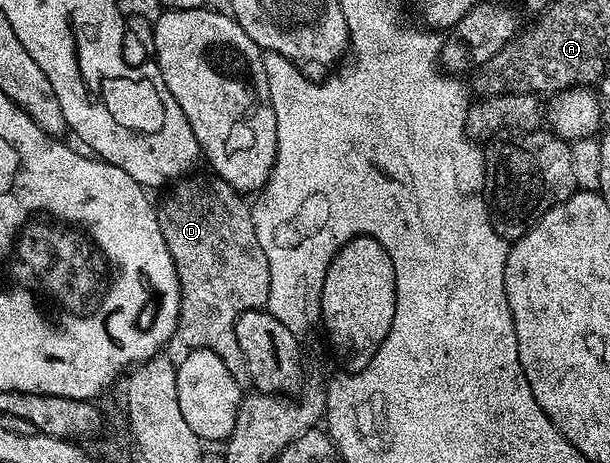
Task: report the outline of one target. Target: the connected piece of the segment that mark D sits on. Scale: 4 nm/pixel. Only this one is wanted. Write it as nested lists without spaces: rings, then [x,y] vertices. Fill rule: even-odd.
[[[183,178],[178,182],[170,185],[167,197],[163,201],[158,201],[157,211],[159,214],[159,225],[161,226],[161,238],[165,238],[165,246],[169,246],[169,254],[173,260],[173,266],[177,272],[179,279],[179,327],[177,329],[177,340],[184,344],[184,349],[204,348],[217,354],[218,358],[224,362],[225,367],[233,376],[233,380],[242,390],[251,388],[251,379],[249,378],[249,370],[245,366],[245,354],[241,354],[241,345],[237,343],[237,334],[235,333],[235,323],[237,318],[245,312],[245,310],[253,310],[254,308],[263,308],[269,298],[269,262],[265,258],[265,250],[261,250],[261,242],[257,242],[257,230],[253,226],[253,214],[251,213],[252,205],[246,204],[244,197],[236,192],[234,188],[230,188],[225,181],[218,178],[207,180],[191,180],[192,178]]]

